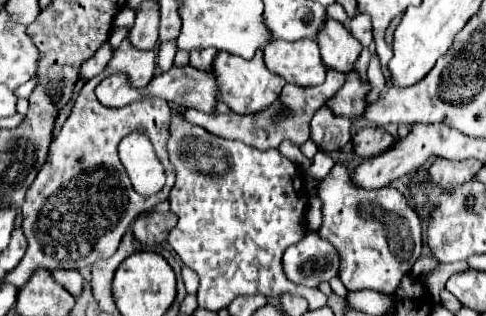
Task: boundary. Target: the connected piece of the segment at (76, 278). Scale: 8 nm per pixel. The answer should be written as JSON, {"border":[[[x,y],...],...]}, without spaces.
{"border":[[[52,270],[52,278],[64,286],[72,296],[78,296],[84,288],[84,278],[78,270]]]}

